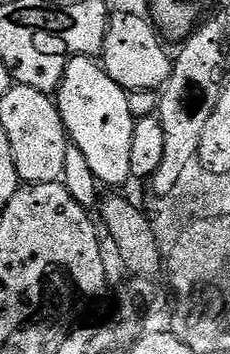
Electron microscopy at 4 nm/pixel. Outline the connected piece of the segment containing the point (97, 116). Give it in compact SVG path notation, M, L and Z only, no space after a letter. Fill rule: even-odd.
M90 56L70 59L62 85L56 91L56 105L73 146L84 152L84 160L88 160L88 168L92 168L99 183L106 187L122 186L126 181L131 181L132 132L136 119L132 116L132 108L128 108L128 91L108 76L108 72L102 69L101 61Z

